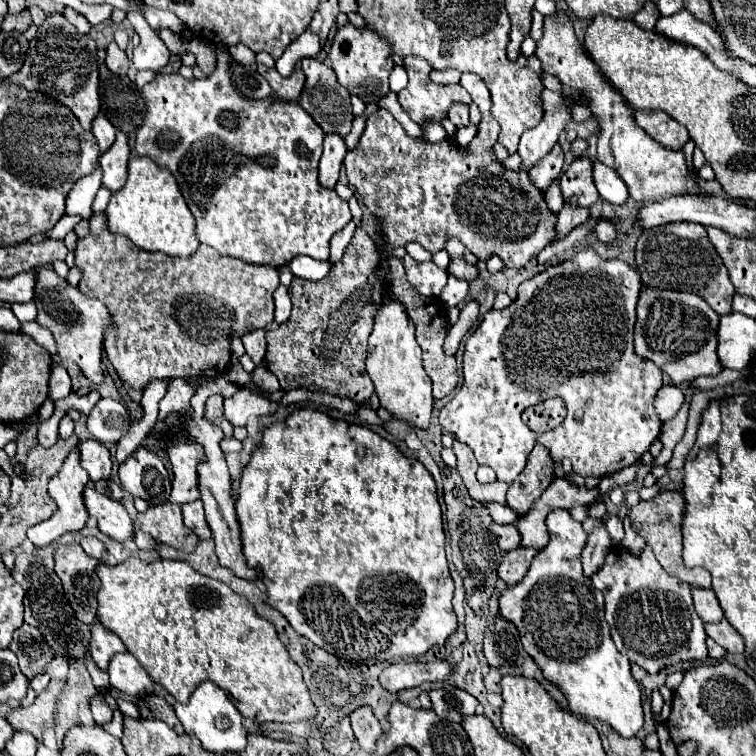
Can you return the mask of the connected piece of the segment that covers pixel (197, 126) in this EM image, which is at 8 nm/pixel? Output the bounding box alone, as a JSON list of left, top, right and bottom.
[136,46,352,266]

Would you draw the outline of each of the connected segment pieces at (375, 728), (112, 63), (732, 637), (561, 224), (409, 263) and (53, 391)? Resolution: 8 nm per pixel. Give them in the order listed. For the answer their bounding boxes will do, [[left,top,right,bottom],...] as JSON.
[[350,706,380,754],[106,40,130,76],[706,620,744,654],[556,204,590,238],[403,256,448,296],[50,366,70,400]]

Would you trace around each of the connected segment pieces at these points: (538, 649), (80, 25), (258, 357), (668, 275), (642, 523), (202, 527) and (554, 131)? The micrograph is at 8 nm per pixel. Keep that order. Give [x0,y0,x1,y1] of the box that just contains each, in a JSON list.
[[500,510,644,738],[62,8,92,34],[242,330,266,364],[636,222,734,316],[630,490,710,588],[182,500,212,540],[518,88,570,170]]

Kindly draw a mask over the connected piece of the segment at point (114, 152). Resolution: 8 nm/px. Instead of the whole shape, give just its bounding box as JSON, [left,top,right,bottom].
[100,132,130,192]

